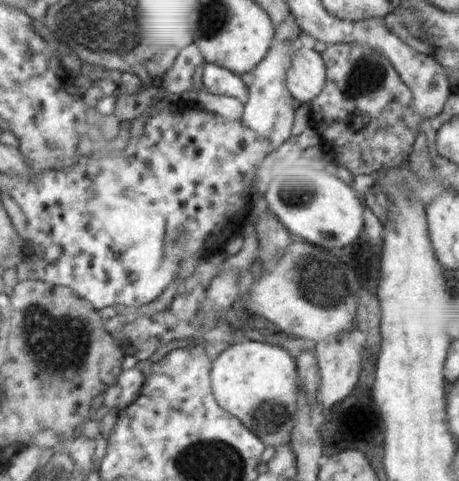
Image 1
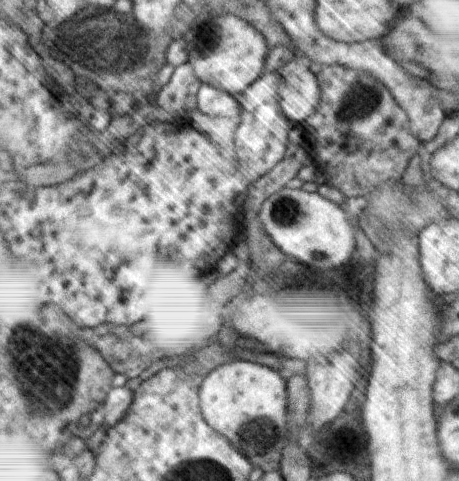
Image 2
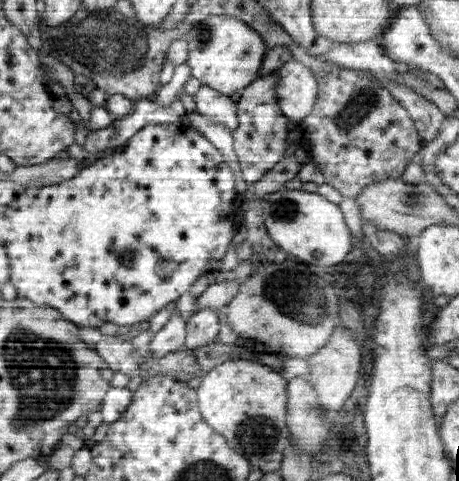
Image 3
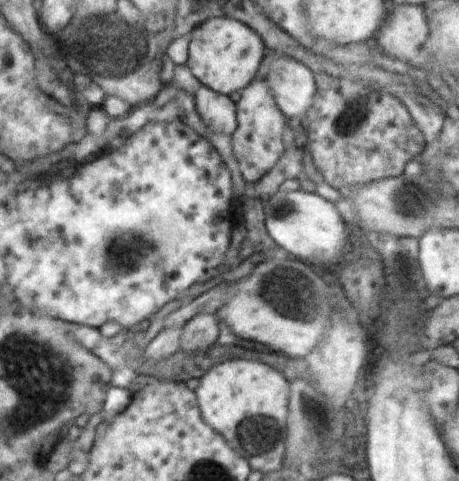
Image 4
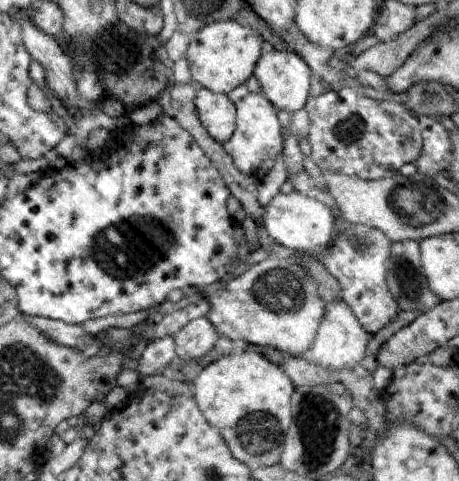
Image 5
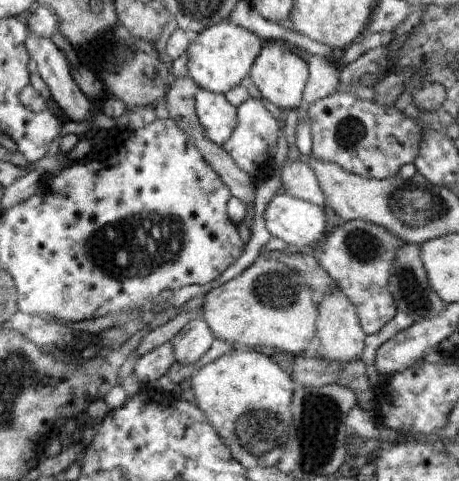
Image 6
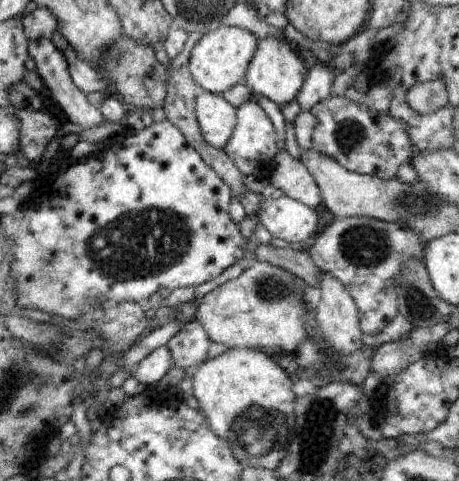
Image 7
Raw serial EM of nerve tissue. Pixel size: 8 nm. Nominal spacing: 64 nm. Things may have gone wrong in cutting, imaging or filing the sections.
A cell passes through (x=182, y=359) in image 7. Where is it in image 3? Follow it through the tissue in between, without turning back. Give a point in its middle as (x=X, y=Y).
(x=203, y=329)

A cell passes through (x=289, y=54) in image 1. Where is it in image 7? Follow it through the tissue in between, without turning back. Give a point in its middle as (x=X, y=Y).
(x=252, y=147)

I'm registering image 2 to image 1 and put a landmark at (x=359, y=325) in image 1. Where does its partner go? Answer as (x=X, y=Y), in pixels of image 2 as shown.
(x=350, y=347)

